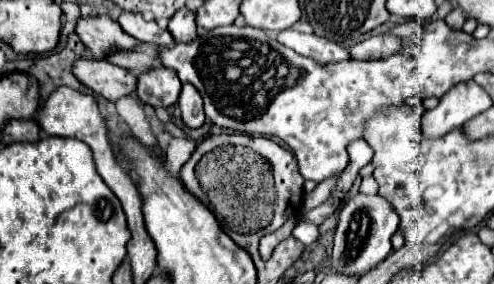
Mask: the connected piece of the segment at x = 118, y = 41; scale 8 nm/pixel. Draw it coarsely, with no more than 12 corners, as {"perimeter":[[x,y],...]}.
{"perimeter":[[109,16],[79,18],[75,32],[99,60],[137,40]]}

